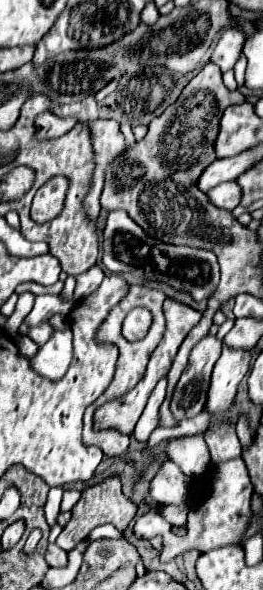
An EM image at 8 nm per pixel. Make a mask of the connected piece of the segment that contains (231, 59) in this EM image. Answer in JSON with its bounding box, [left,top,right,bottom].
[212,28,244,70]

